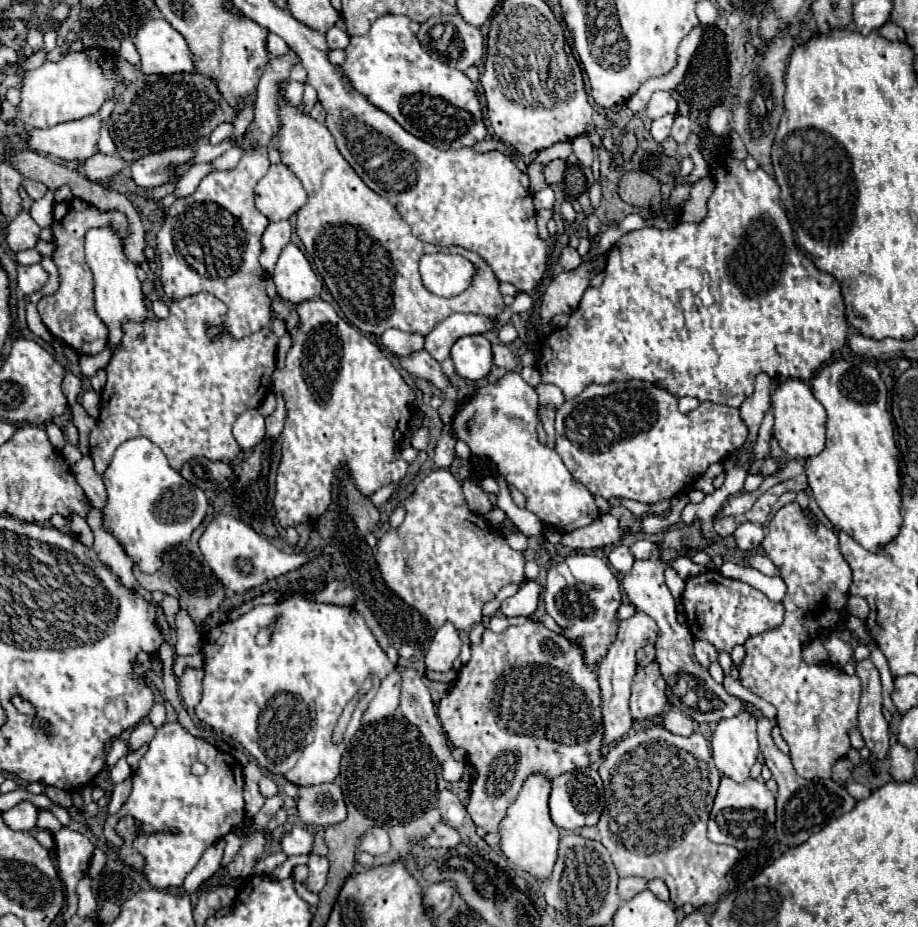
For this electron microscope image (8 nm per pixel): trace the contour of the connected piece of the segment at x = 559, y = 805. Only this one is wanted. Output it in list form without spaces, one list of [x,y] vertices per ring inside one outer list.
[[[594,766],[566,772],[552,780],[552,794],[550,794],[550,816],[556,826],[564,830],[576,830],[582,826],[594,826],[604,810],[604,788],[600,774]]]

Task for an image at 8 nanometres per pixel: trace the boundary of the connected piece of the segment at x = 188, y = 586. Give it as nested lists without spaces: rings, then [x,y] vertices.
[[[204,526],[196,528],[190,536],[188,542],[182,542],[174,548],[170,548],[168,552],[162,554],[162,568],[156,574],[144,574],[142,570],[138,570],[138,564],[132,566],[136,580],[150,592],[160,590],[164,594],[174,596],[180,602],[180,608],[184,608],[190,618],[194,618],[196,626],[202,628],[202,634],[206,634],[210,628],[206,626],[206,618],[216,612],[220,608],[220,604],[226,598],[226,590],[222,586],[222,582],[218,582],[218,578],[214,576],[214,572],[210,574],[210,566],[206,566],[206,560],[202,558],[202,552],[198,550],[198,538],[202,536]]]

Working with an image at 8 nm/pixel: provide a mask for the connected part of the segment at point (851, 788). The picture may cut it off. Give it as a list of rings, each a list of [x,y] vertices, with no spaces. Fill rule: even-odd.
[[[846,780],[846,782],[844,782],[844,788],[846,788],[848,794],[850,794],[852,798],[856,798],[856,800],[862,800],[862,798],[866,798],[866,796],[870,794],[870,790],[868,790],[866,786],[862,786],[862,784],[858,784],[858,782],[852,782],[852,780]]]

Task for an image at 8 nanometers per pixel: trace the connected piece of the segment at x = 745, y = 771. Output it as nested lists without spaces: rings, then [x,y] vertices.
[[[750,712],[718,722],[712,736],[712,758],[724,776],[744,782],[750,776],[756,756],[756,720]]]

